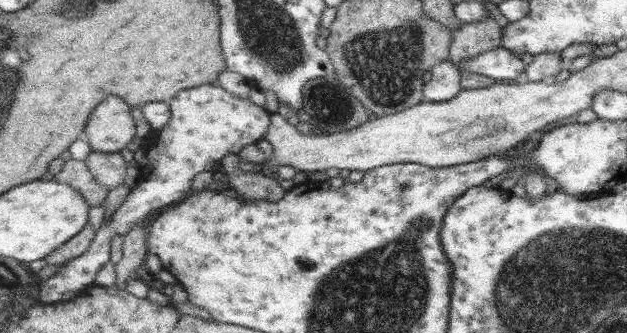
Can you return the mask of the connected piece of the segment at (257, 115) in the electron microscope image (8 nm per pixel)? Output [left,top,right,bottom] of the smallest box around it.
[38,83,273,302]

